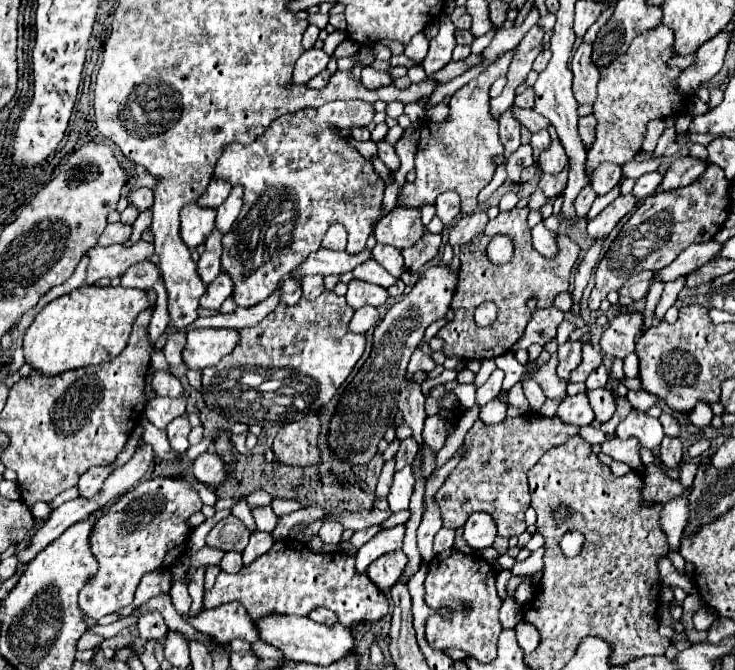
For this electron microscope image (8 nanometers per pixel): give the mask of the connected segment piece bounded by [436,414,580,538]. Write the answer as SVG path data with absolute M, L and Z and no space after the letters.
M522 414L518 418L506 418L504 422L492 426L486 426L476 420L464 442L468 448L464 460L460 460L456 472L452 472L454 476L448 476L444 488L440 488L440 492L436 494L436 502L442 510L442 520L446 528L464 526L466 518L472 512L482 510L490 512L496 520L499 536L520 536L526 530L524 512L530 506L526 472L538 462L544 452L548 452L548 448L564 444L578 432L580 428L562 422L558 416L544 418L542 414Z

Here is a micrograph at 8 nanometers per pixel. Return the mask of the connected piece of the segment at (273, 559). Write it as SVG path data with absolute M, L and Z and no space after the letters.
M284 538L276 540L272 550L256 558L250 566L244 566L238 574L220 572L212 590L204 594L204 608L216 608L220 604L238 600L248 610L252 620L272 612L308 616L312 608L324 606L338 616L338 622L352 628L360 622L380 620L388 612L386 596L368 580L368 576L356 576L354 558L342 552L316 554L300 540Z

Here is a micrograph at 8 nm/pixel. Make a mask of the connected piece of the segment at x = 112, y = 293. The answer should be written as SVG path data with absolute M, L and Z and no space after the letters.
M80 286L42 308L24 334L24 358L46 376L94 366L116 358L128 344L132 322L142 310L154 308L148 292L124 286Z

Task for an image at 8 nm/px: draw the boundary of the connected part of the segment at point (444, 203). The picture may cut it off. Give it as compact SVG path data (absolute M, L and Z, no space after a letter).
M452 190L440 194L434 202L436 206L436 216L446 224L446 226L452 226L454 224L454 218L460 214L460 196Z

